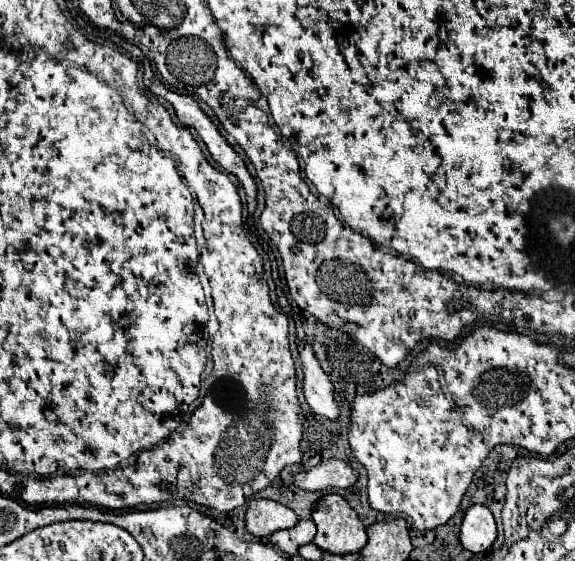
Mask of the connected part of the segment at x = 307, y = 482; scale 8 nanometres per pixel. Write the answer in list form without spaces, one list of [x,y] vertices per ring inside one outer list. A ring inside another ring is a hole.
[[[339,458],[323,460],[319,466],[295,474],[295,484],[303,490],[315,492],[325,488],[349,488],[357,482],[357,472]]]

